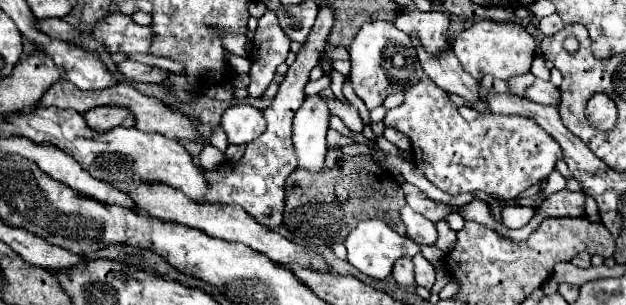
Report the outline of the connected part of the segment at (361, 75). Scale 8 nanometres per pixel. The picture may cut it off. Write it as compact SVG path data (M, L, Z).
M374 21L374 23L366 23L360 33L356 35L356 39L352 41L350 45L350 63L352 63L352 69L350 69L350 81L352 81L352 87L356 91L356 95L364 101L364 105L368 109L374 109L378 105L384 103L384 99L394 91L398 89L392 81L388 81L388 75L386 75L386 69L384 69L384 63L388 59L386 55L386 47L388 47L388 55L392 53L402 53L410 63L416 63L416 49L412 45L412 39L402 33L400 29L396 29L392 23L386 23L386 21Z

